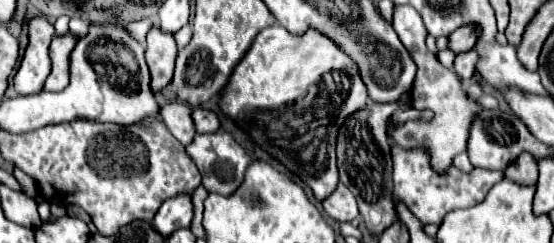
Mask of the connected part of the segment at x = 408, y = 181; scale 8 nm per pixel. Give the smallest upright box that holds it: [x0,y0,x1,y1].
[391,143,503,225]

